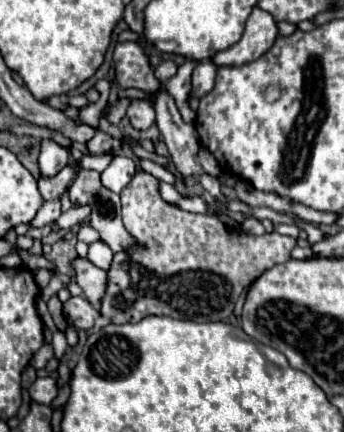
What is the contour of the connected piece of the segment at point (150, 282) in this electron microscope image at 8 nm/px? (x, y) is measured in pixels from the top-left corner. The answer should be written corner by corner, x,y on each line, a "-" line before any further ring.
138,171
134,179
122,189
122,219
126,231
134,237
134,245
126,251
114,253
108,269
106,293
100,303
100,315
112,323
136,323
146,315
168,315
174,319
192,321
226,321
242,291
266,269
286,263
296,239
278,233
250,235
240,229
226,227
220,219
204,213
190,213
160,197
160,181
146,171

